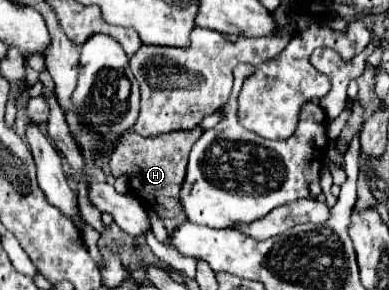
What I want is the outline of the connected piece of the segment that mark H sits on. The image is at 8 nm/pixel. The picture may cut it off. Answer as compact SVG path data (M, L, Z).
M195 126L189 131L167 133L165 138L141 138L135 132L127 132L117 144L117 150L111 154L111 160L109 160L109 172L115 178L127 174L131 194L137 196L161 218L169 236L179 224L187 220L181 200L179 200L179 190L187 172L189 150L201 134L203 134L201 126Z

